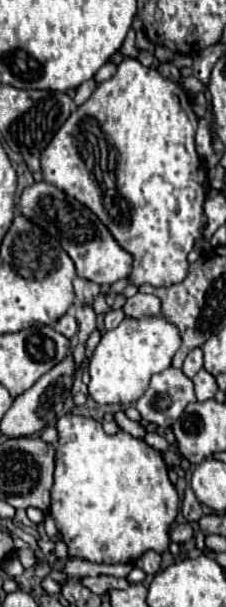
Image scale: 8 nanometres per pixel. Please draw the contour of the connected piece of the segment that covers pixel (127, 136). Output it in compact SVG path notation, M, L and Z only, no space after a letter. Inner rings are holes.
M126 58L118 64L118 72L112 78L108 78L106 82L98 84L94 94L70 114L66 124L62 124L62 128L54 134L54 140L50 140L50 144L44 148L44 152L40 156L44 180L48 184L54 184L56 188L66 192L68 196L76 198L86 208L90 208L100 218L100 222L110 230L114 240L126 252L130 252L134 262L132 262L132 272L130 272L128 280L134 286L150 284L154 288L162 288L162 286L170 286L170 284L180 284L188 276L188 254L194 248L194 244L202 238L202 234L208 226L208 218L206 218L206 212L204 212L206 188L208 188L208 170L202 166L202 162L198 158L198 152L194 148L196 128L198 128L198 116L192 110L192 104L190 104L190 98L188 98L186 90L178 82L172 82L172 80L164 78L156 68L148 68L148 66L140 64L138 60Z

